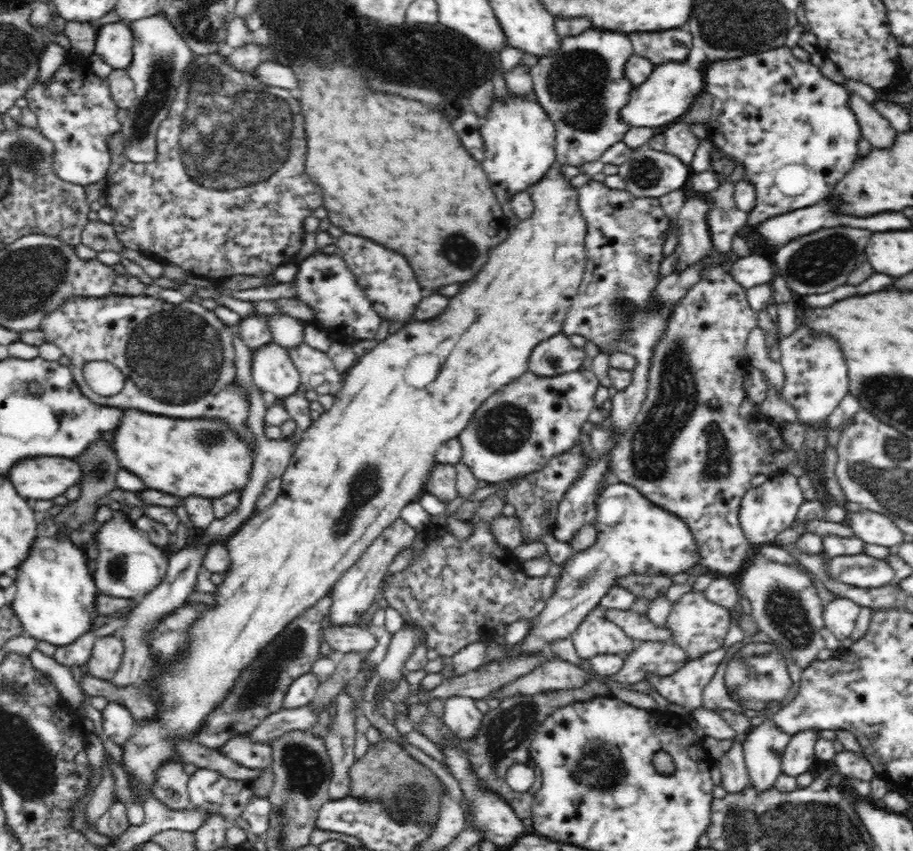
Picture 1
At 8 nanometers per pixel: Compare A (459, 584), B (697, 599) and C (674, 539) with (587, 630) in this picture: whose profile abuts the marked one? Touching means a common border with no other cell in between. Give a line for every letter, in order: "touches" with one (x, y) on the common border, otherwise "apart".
A: apart
B: apart
C: touches (584, 617)

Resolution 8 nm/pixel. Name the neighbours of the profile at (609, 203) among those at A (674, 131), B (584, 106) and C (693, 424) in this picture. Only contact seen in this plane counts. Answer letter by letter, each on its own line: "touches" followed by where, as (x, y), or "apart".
A: apart
B: apart
C: touches (649, 368)

